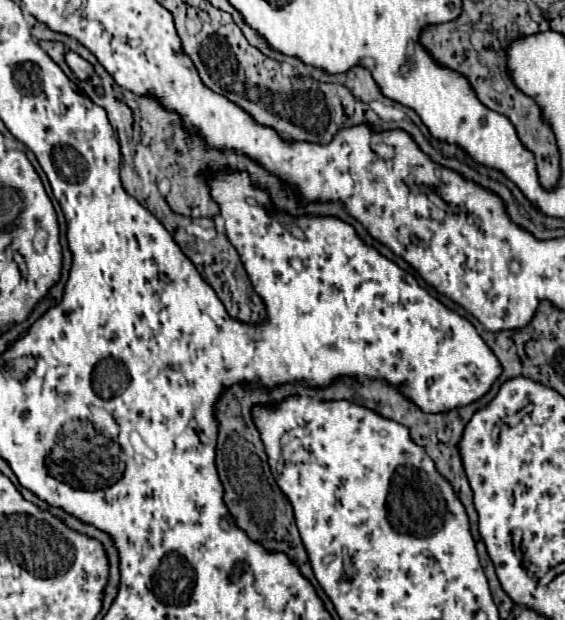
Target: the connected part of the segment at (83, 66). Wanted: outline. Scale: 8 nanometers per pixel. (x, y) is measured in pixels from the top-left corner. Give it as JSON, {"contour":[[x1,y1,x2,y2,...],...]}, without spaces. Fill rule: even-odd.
{"contour":[[66,50,64,58,66,58,68,68,76,74,76,78,78,78,78,80,88,80,88,78,92,78,92,76,94,76,94,66,92,66,88,60,84,60,82,56,74,54,72,50]]}

